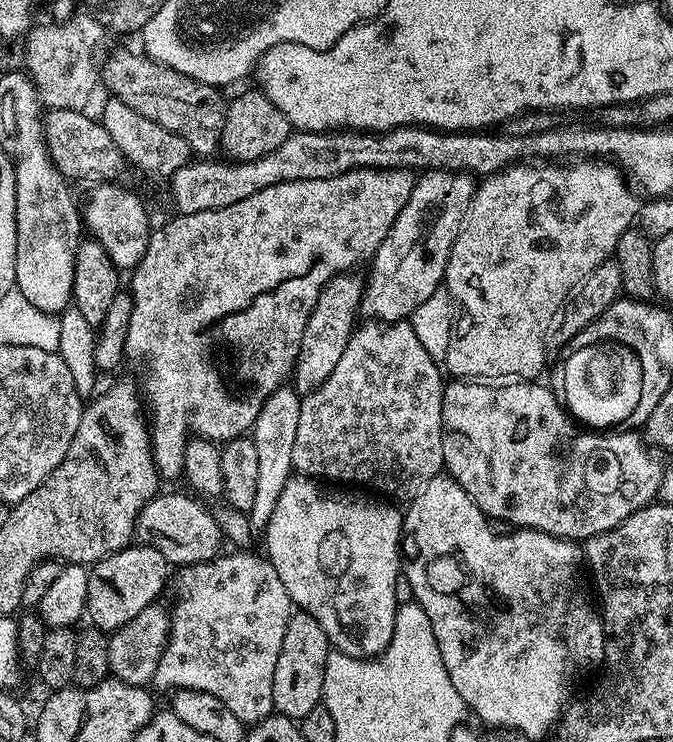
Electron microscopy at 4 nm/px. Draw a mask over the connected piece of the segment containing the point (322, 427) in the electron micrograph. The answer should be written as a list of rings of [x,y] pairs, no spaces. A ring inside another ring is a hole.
[[[361,323],[346,342],[346,350],[342,350],[338,366],[330,370],[330,376],[322,382],[322,386],[301,399],[293,469],[301,476],[319,478],[324,482],[339,482],[344,486],[363,486],[393,501],[411,502],[433,478],[445,471],[442,446],[445,383],[441,365],[432,360],[430,354],[426,354],[411,323]]]

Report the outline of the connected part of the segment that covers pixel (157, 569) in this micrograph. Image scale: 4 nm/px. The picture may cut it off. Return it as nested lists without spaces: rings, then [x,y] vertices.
[[[143,542],[112,552],[97,564],[91,565],[88,574],[88,606],[86,616],[105,634],[117,632],[134,614],[142,614],[146,606],[161,599],[160,591],[168,580],[170,565],[157,548]]]

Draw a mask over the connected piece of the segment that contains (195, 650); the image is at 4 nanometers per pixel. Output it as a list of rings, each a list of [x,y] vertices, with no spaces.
[[[236,550],[231,554],[233,556],[209,560],[207,564],[179,569],[176,584],[180,589],[176,592],[176,605],[170,608],[172,625],[168,631],[168,645],[158,662],[154,684],[167,690],[185,688],[214,694],[214,698],[222,698],[230,714],[251,726],[273,715],[274,666],[278,666],[278,654],[282,654],[282,638],[286,638],[286,626],[294,605],[286,586],[282,586],[282,578],[278,578],[267,558],[251,556],[253,553],[248,550]]]

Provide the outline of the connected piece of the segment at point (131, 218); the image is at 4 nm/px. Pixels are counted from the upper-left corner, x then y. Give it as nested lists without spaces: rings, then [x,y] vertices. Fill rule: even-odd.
[[[100,182],[82,204],[82,224],[87,235],[96,240],[110,254],[110,262],[121,270],[131,270],[146,254],[150,227],[148,212],[144,209],[144,200],[136,192],[123,188],[120,182]]]

